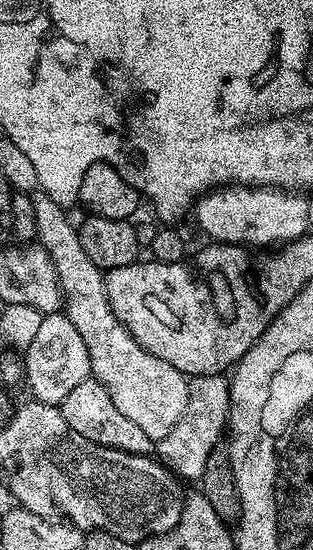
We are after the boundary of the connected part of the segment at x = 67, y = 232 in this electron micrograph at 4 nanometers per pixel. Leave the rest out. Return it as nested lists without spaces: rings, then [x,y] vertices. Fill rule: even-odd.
[[[45,194],[35,195],[33,201],[36,212],[36,230],[38,231],[36,240],[54,263],[56,278],[64,301],[64,315],[72,322],[72,326],[76,326],[80,338],[84,338],[84,346],[88,346],[91,377],[99,380],[104,386],[104,390],[108,390],[108,394],[120,410],[120,414],[125,414],[132,423],[140,426],[140,430],[144,430],[144,434],[148,434],[150,440],[155,442],[163,440],[172,430],[172,426],[176,426],[176,422],[180,422],[180,414],[184,414],[184,410],[188,406],[188,377],[180,370],[176,370],[176,366],[164,362],[162,356],[148,354],[148,350],[144,346],[140,346],[140,342],[132,338],[128,329],[118,321],[114,314],[114,308],[108,302],[106,277],[103,269],[97,268],[88,258],[84,246],[80,246],[75,221],[72,222],[66,217],[67,209]]]

